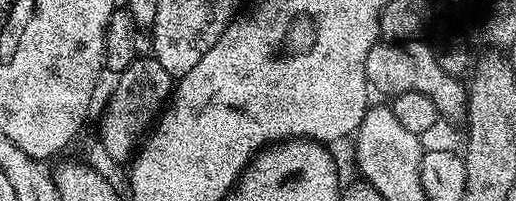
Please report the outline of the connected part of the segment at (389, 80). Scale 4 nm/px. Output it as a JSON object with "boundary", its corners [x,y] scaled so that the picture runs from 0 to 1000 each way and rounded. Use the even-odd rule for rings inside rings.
{"boundary":[[[746,204],[727,214],[725,239],[713,264],[709,308],[709,393],[719,438],[750,483],[781,473],[783,463],[822,463],[845,517],[851,577],[880,592],[903,547],[903,483],[907,433],[886,373],[860,363],[853,343],[853,303],[845,303],[839,229],[831,209],[789,204],[760,219]]]}

